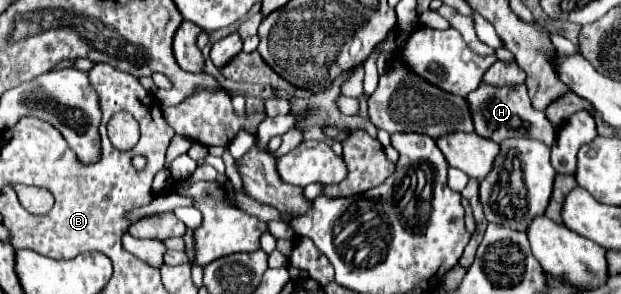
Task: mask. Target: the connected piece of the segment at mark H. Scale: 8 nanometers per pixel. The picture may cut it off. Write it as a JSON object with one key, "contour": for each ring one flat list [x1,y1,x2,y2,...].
{"contour":[[480,85,476,91,472,91,468,97,474,127,480,137,492,139,496,143,506,141,510,137,524,137,524,139,536,139,548,147,556,141,556,127,548,121,544,111,532,109,532,103,526,93,526,85,518,87,492,87,492,85]]}

